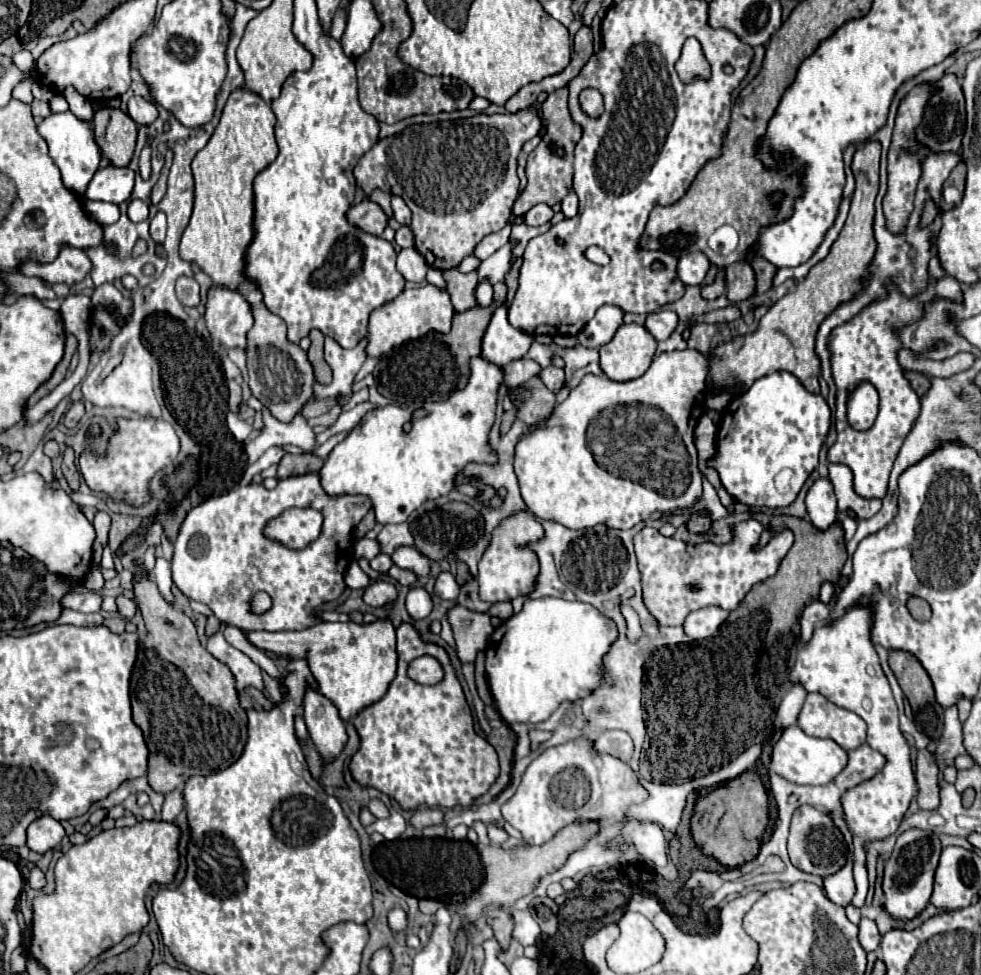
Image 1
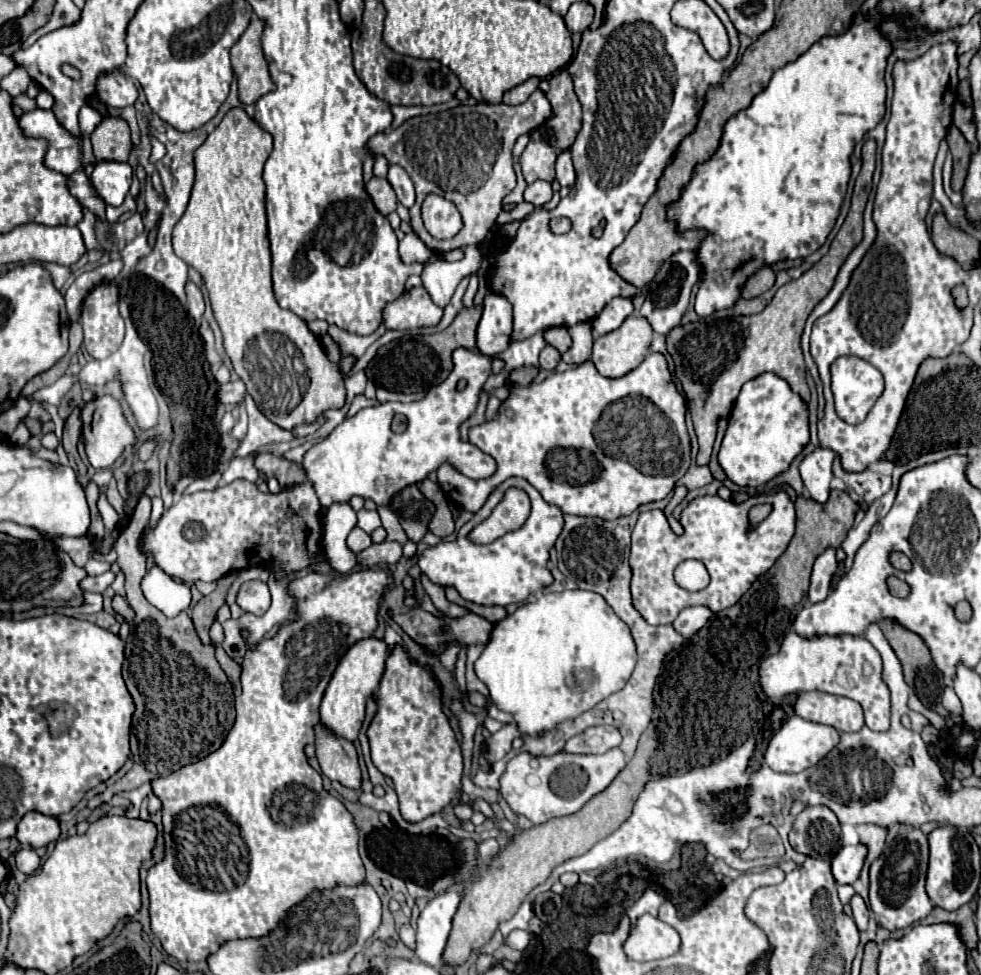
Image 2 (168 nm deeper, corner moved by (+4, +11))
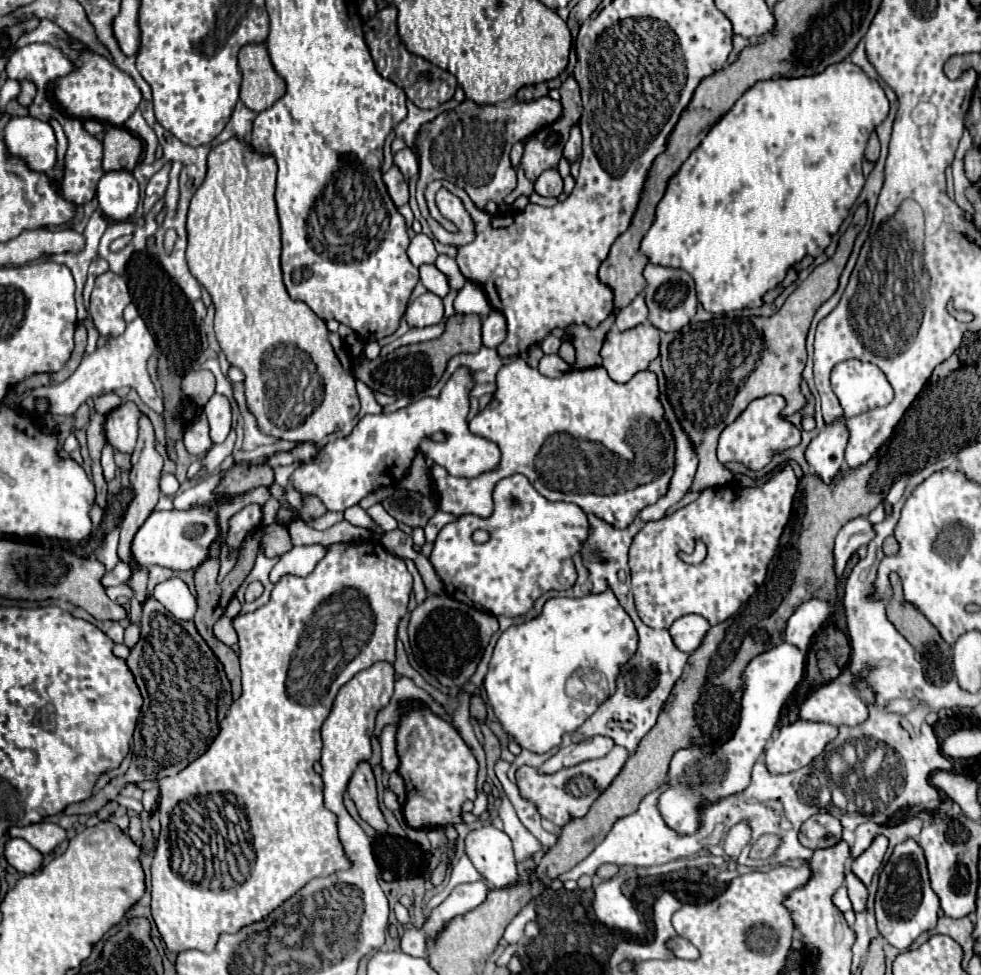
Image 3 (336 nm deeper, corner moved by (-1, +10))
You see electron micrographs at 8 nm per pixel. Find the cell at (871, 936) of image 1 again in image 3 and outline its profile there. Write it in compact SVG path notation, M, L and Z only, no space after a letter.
M848 869L846 871L846 887L848 887L848 895L852 901L852 907L856 913L866 911L866 899L868 899L868 891L864 887L864 883Z

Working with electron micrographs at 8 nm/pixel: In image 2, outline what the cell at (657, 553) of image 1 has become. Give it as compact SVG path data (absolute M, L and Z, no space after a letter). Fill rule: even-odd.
M783 490L773 492L773 494L757 494L757 496L751 496L749 500L741 502L741 504L735 504L731 500L723 500L719 496L699 496L683 508L679 522L685 528L683 536L673 534L663 510L649 510L649 512L643 512L639 516L639 520L633 528L631 554L629 554L629 566L631 566L631 572L633 572L631 596L633 596L633 606L637 608L637 612L649 624L671 624L677 618L677 614L687 606L707 606L713 614L717 614L717 612L737 604L739 598L751 588L751 584L763 572L767 572L775 564L775 560L785 552L785 548L787 548L787 544L789 544L789 540L793 538L793 532L795 532L795 508L793 508L789 494L783 492ZM765 502L773 504L773 512L761 524L757 524L755 528L749 528L749 518L747 518L749 506L765 504ZM689 558L703 562L709 576L711 576L711 582L703 592L687 592L687 590L683 590L681 586L675 584L673 570L677 568L679 562L689 560Z

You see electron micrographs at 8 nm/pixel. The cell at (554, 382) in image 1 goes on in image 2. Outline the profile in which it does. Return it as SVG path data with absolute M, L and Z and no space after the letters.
M545 346L545 348L541 350L541 356L539 356L539 366L541 366L543 370L553 370L553 368L559 364L559 360L561 360L561 354L557 352L557 348Z

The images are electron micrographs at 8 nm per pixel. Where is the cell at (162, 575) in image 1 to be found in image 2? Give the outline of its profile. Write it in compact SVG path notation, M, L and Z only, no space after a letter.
M153 566L147 572L141 586L143 586L145 598L169 618L177 616L179 612L191 606L191 594L187 586L183 582L175 582L169 574L165 574L157 566Z

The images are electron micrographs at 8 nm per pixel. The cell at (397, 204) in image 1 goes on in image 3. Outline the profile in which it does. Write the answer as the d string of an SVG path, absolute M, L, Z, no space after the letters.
M404 147L402 151L398 151L394 155L394 165L402 171L402 175L404 175L406 181L410 181L412 177L416 177L416 173L418 173L418 163L416 163L416 157L414 157L414 153L412 153L410 147Z

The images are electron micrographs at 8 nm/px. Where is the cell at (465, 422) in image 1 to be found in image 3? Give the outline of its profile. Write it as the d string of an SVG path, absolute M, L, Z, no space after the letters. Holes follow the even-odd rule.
M458 367L438 397L424 397L394 413L362 417L350 435L326 443L314 459L302 463L292 473L294 489L316 495L328 511L344 511L376 489L392 487L394 467L398 485L398 481L408 475L410 463L418 451L436 465L442 465L454 477L478 477L486 471L494 471L500 459L498 445L468 431L466 415L470 411L470 387L474 387L472 371L468 367ZM436 431L446 433L444 443L432 441L432 433Z

